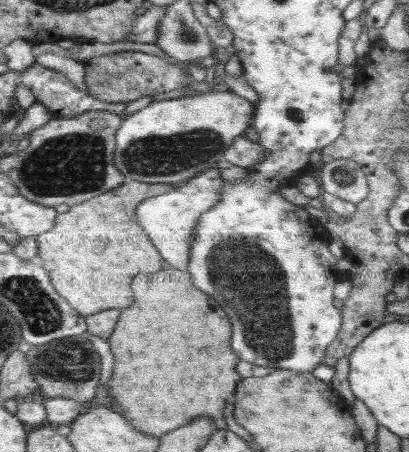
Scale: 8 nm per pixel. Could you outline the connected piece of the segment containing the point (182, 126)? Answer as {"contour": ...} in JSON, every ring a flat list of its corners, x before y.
{"contour":[[205,90,200,95,152,101,148,106,129,114,115,134,113,163,126,178,146,184,181,184,216,167,224,151,236,137,244,134,253,122,255,106,235,92]]}

